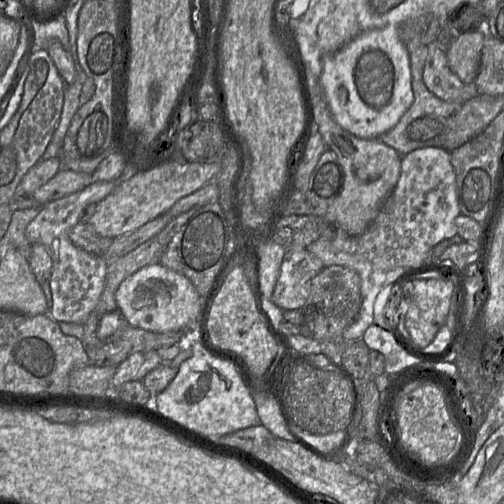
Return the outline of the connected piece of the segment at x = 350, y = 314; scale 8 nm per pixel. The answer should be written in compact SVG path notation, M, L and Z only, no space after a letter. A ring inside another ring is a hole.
M339 265L324 267L312 280L310 295L302 308L300 334L319 342L351 342L344 341L342 334L357 320L361 305L361 278L358 273Z

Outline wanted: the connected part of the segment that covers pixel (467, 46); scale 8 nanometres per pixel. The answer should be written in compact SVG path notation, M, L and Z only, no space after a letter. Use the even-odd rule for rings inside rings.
M470 30L457 37L446 51L449 68L463 83L474 83L476 79L483 42L483 32Z

